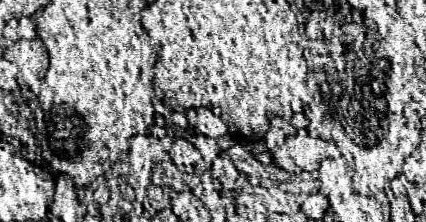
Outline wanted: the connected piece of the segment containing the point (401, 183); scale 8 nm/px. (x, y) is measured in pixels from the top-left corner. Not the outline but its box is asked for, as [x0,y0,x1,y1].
[388,176,406,198]

